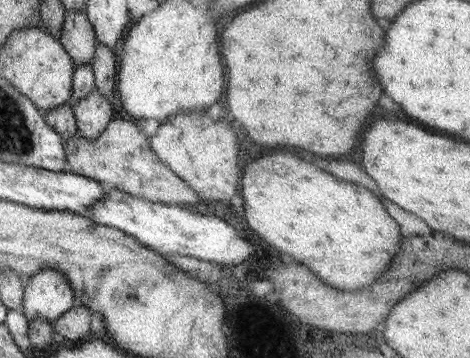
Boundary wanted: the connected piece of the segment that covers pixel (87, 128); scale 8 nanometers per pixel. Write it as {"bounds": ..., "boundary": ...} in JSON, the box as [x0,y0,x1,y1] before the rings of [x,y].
{"bounds":[71,88,113,139],"boundary":[[[97,88],[71,105],[78,133],[95,139],[113,119],[113,105]]]}

